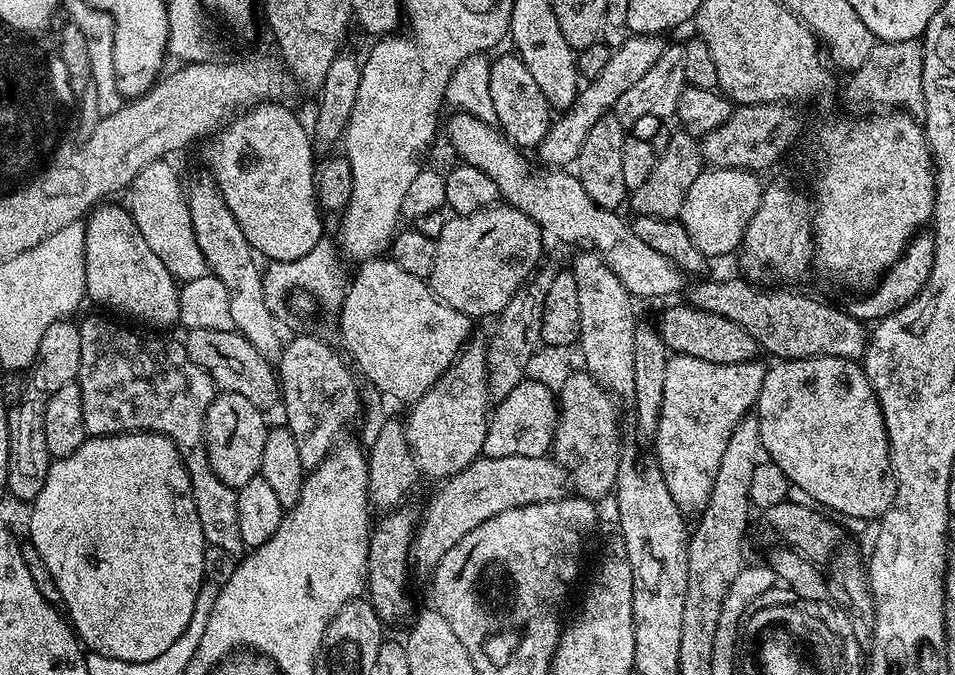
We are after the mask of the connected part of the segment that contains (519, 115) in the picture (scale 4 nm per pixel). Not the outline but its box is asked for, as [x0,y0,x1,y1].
[489,54,554,150]

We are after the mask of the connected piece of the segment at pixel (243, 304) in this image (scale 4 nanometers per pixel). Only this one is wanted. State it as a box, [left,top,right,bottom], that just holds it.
[186,175,282,360]

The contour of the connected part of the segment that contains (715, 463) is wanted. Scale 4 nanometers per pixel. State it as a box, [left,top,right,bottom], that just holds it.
[654,355,765,514]

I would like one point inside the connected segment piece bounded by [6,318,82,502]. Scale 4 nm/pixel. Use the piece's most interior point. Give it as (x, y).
(59, 354)

